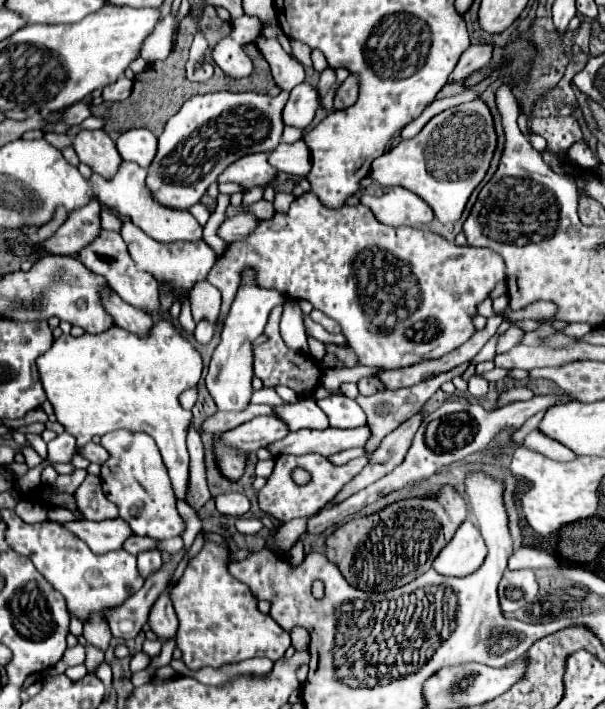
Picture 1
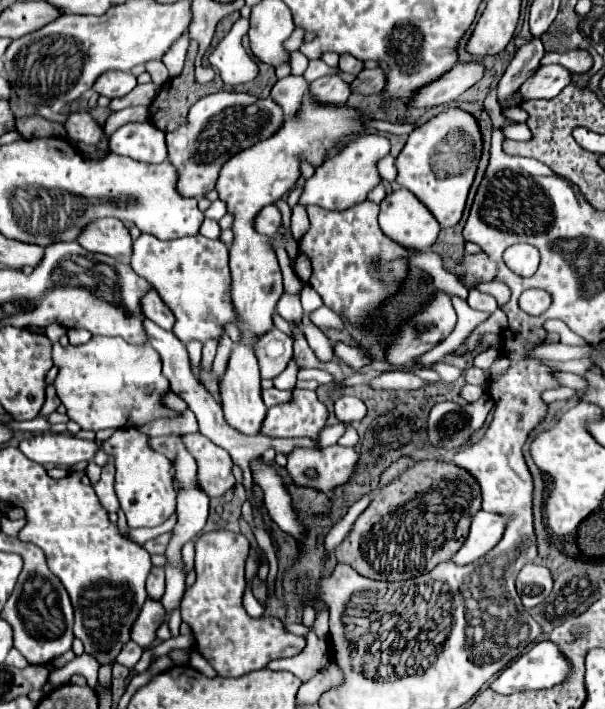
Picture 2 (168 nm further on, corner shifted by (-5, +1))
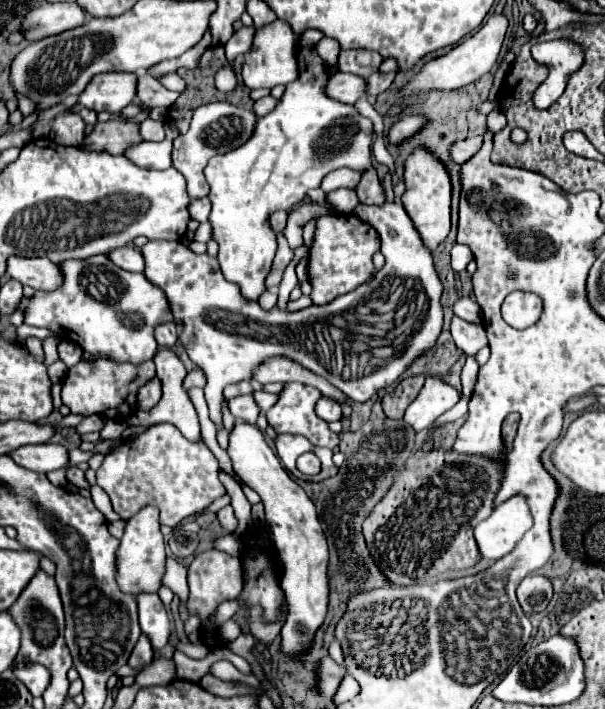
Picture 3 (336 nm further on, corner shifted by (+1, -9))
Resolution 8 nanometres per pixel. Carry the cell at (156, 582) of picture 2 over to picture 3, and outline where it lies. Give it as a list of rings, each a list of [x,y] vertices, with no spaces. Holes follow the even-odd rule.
[[[142,592],[142,596],[138,596],[138,614],[140,628],[150,638],[154,650],[164,648],[168,644],[168,636],[172,630],[164,604],[156,592]]]

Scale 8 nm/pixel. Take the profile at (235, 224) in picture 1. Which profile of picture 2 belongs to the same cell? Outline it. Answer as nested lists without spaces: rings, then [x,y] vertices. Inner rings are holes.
[[[268,204],[264,210],[260,210],[256,218],[256,230],[260,230],[260,234],[276,236],[280,224],[282,224],[282,214],[276,204]]]

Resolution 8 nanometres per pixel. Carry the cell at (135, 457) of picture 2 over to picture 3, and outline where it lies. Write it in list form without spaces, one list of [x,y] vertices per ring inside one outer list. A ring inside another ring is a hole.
[[[144,506],[140,512],[132,516],[132,520],[126,522],[124,536],[120,540],[118,548],[118,584],[124,592],[138,594],[142,590],[156,592],[160,588],[160,578],[164,574],[164,560],[166,560],[166,548],[164,548],[164,536],[160,532],[160,512],[156,506]]]

